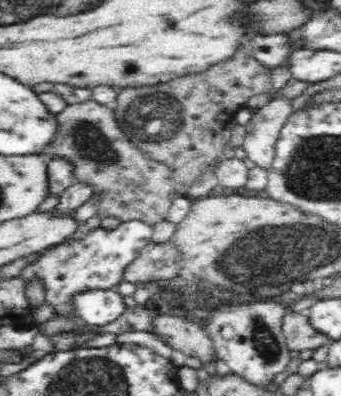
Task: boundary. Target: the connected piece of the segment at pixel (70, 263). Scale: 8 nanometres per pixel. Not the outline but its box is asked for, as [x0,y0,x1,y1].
[20,220,152,313]

